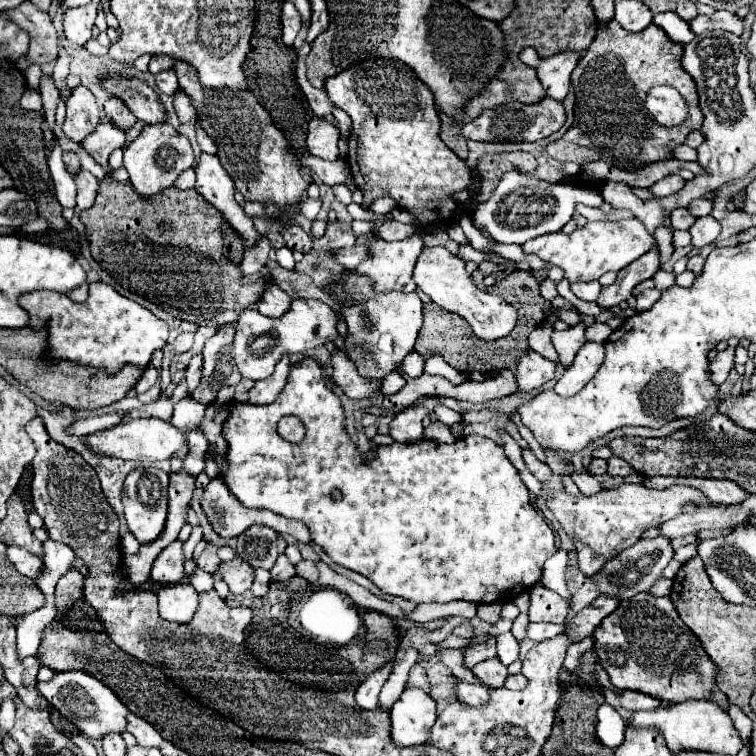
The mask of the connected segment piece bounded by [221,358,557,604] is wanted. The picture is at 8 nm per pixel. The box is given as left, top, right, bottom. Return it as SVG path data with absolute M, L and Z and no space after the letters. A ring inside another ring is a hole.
M305 358L301 364L291 368L291 372L287 376L287 384L285 384L285 388L281 390L279 398L273 404L257 406L257 404L249 404L249 402L237 402L233 406L233 410L231 410L231 416L223 424L223 438L227 440L229 450L225 454L227 472L221 476L221 480L239 498L241 504L245 504L249 508L265 508L265 510L271 510L271 512L281 514L285 518L295 518L295 520L305 522L309 532L311 532L313 542L319 544L335 564L363 574L383 594L403 596L403 598L407 598L407 600L411 600L415 604L421 604L421 602L453 602L453 600L467 600L467 602L473 602L473 604L485 604L485 602L507 604L507 602L515 600L515 596L519 592L523 592L523 588L527 590L529 586L533 586L541 578L543 562L557 552L553 530L543 520L543 516L529 504L529 490L521 482L519 472L509 462L503 448L499 444L495 444L493 440L489 440L489 438L467 436L467 438L457 440L453 444L441 444L441 442L433 442L433 440L419 440L419 442L412 443L394 442L388 446L378 446L376 457L371 460L370 464L363 464L361 454L357 452L355 444L349 440L349 436L347 436L347 432L343 428L341 402L331 390L327 390L325 382L323 382L323 370L311 358ZM287 414L293 414L293 416L301 418L301 422L307 428L305 440L301 444L289 444L277 434L277 422L279 422L279 418L283 418ZM335 488L341 490L343 500L333 500L331 490L335 490Z

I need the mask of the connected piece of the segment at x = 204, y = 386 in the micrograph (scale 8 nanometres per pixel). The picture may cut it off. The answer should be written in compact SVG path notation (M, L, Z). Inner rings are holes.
M223 328L213 338L207 340L203 348L203 376L201 384L193 390L191 398L199 404L213 404L217 398L217 392L223 386L237 386L241 380L241 374L237 372L237 366L231 358L231 340L233 340L235 328Z

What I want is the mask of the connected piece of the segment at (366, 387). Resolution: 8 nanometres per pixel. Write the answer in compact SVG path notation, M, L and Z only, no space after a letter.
M335 350L331 356L331 368L333 368L333 382L345 392L345 396L353 400L365 400L369 394L379 392L381 384L369 384L369 380L361 380L357 374L357 368L349 364L347 356L341 350Z

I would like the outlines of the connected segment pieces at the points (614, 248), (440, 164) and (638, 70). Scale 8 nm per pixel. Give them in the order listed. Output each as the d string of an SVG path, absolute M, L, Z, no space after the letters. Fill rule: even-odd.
M635 218L621 222L587 222L583 228L577 228L571 234L557 232L541 236L525 242L521 248L525 254L535 254L545 264L561 268L569 282L591 282L605 272L619 272L627 264L647 254L653 248L653 234L649 234L641 220Z
M371 58L367 64L351 66L335 76L329 76L325 80L325 90L331 98L331 102L345 110L351 120L351 136L349 136L349 156L347 164L351 166L353 182L363 190L365 194L365 208L369 202L381 196L393 198L401 208L413 212L417 220L431 222L431 224L451 224L455 220L455 206L457 202L451 200L453 192L459 192L471 184L471 170L467 164L451 152L443 140L439 138L439 112L435 106L433 92L417 80L417 74L395 58Z
M609 20L605 32L597 34L571 74L571 84L577 96L575 122L561 140L547 146L549 156L577 164L603 160L625 170L673 158L673 150L685 142L687 134L703 124L695 82L681 68L681 52L683 46L673 42L655 24L647 26L639 34L631 34L623 30L619 22ZM657 84L673 86L685 98L689 116L681 126L657 128L657 124L645 116L645 92Z

